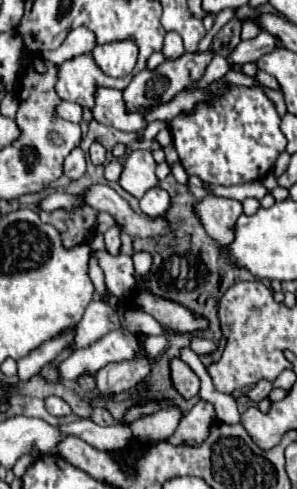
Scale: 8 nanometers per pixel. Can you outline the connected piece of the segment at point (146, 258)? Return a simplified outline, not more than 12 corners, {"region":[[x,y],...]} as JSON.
{"region":[[135,253],[135,273],[139,279],[151,271],[151,255]]}

